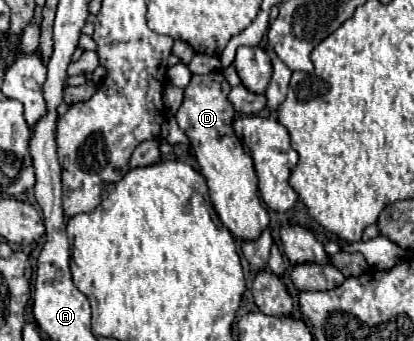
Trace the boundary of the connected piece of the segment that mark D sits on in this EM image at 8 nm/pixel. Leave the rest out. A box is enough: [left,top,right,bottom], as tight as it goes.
[175,71,269,241]

